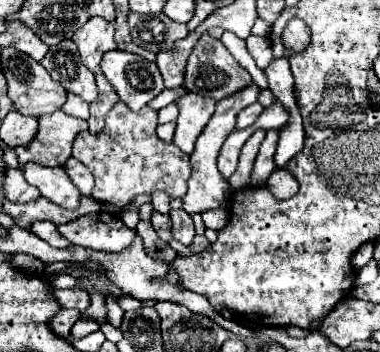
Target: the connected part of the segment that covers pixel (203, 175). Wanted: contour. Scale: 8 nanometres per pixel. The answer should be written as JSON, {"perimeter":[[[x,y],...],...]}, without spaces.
{"perimeter":[[[252,83],[250,87],[238,91],[238,95],[232,95],[230,99],[222,99],[222,103],[216,103],[216,111],[214,111],[214,115],[210,117],[210,123],[204,127],[202,135],[198,137],[198,141],[196,141],[196,145],[194,145],[194,151],[192,151],[192,155],[190,155],[192,175],[190,175],[190,179],[188,179],[188,193],[186,193],[186,197],[182,199],[182,203],[184,203],[182,209],[184,209],[186,213],[190,213],[190,215],[194,215],[194,213],[204,213],[204,211],[208,211],[208,209],[218,209],[218,207],[224,203],[230,185],[222,179],[222,175],[218,175],[216,157],[218,157],[218,151],[220,151],[224,139],[226,139],[226,137],[234,131],[234,127],[236,127],[236,115],[238,115],[244,107],[248,107],[248,105],[252,105],[252,103],[256,101],[258,91],[260,91],[260,89]]]}

